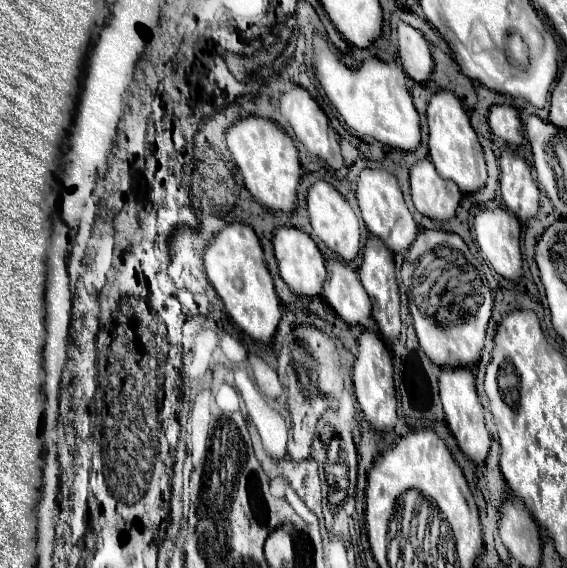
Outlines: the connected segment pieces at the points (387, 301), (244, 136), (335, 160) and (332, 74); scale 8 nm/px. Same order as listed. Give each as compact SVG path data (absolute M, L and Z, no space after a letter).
M370 236L364 246L364 256L362 256L358 276L360 276L364 290L370 296L372 316L380 328L382 338L386 342L394 342L400 334L400 296L398 296L398 282L394 274L394 254L388 252L388 248L384 248L384 242L376 240L376 236Z
M248 116L238 120L226 132L226 142L238 170L242 172L244 186L254 200L270 212L292 212L296 208L296 188L302 176L298 150L292 138L272 120Z
M294 86L292 90L284 92L280 98L280 112L282 116L290 122L296 138L306 146L306 150L310 154L314 154L316 158L324 160L332 170L342 168L342 156L340 156L340 144L338 144L338 134L334 132L334 128L328 124L328 116L322 112L322 108L314 102L314 98L310 96L308 90Z
M320 36L314 38L314 70L318 82L334 108L340 112L344 124L358 136L370 136L396 150L416 150L420 144L420 122L418 112L408 92L408 78L396 62L382 62L372 58L358 70L344 66L338 50L330 48Z

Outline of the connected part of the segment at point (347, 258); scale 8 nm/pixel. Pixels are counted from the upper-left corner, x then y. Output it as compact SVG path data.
M318 180L310 190L308 190L308 216L310 216L310 224L314 228L314 234L338 256L342 256L344 262L352 262L358 252L360 252L360 224L358 218L354 214L354 210L350 208L350 204L346 202L346 198L328 182Z

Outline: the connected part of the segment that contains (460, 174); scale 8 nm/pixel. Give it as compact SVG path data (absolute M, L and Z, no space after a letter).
M438 90L428 102L428 126L430 126L430 158L438 174L456 182L462 194L474 194L486 184L486 162L474 128L462 102L448 90Z

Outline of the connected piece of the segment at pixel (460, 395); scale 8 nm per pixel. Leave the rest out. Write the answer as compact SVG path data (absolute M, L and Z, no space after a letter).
M444 368L440 372L438 386L440 386L442 408L446 414L446 424L448 424L450 432L454 434L460 450L464 452L464 456L470 462L482 464L490 452L492 436L490 436L486 422L484 422L484 410L482 410L482 404L478 400L478 394L476 394L476 384L474 384L472 372L466 368Z

